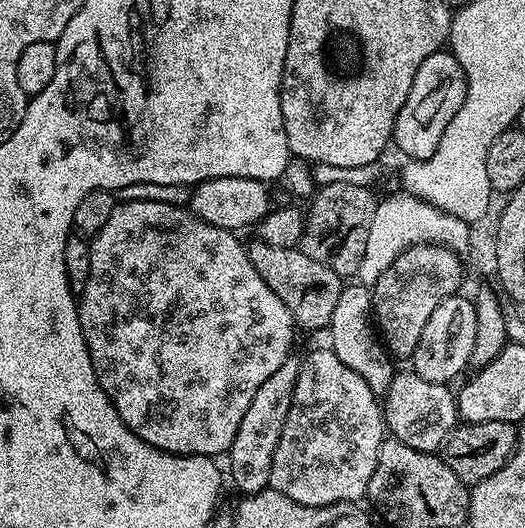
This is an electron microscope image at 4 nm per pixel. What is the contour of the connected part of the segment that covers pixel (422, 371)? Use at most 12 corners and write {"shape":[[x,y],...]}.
{"shape":[[444,299],[424,326],[413,372],[441,385],[471,360],[476,311]]}

